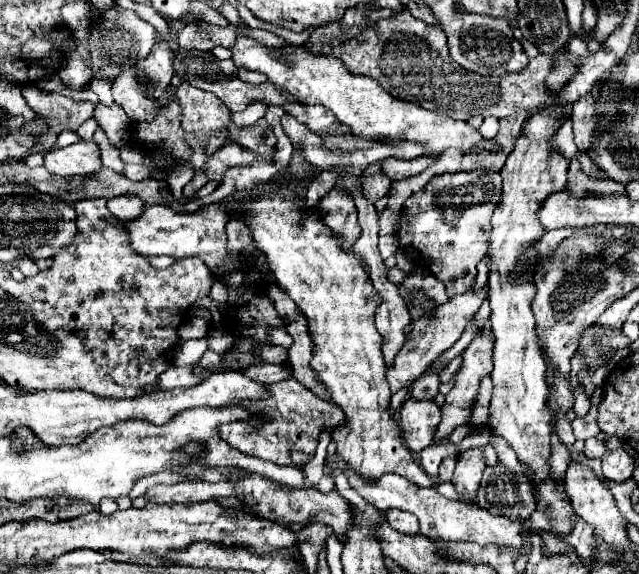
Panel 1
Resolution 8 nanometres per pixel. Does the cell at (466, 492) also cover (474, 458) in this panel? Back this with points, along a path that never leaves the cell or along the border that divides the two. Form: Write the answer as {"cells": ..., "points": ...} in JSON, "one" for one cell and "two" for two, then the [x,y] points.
{"cells":"one","points":[[468,492]]}

